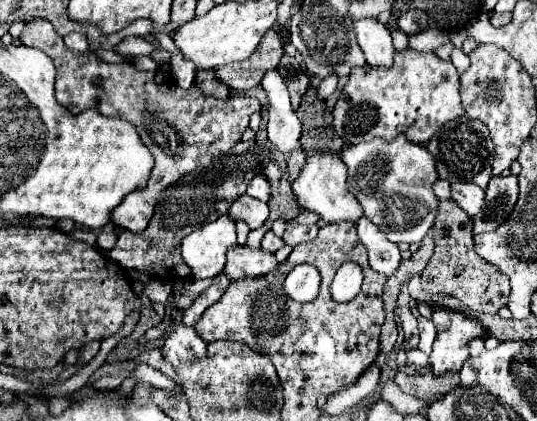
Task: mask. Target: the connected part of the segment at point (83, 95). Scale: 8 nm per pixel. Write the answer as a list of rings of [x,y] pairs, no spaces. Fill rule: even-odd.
[[[43,19],[27,21],[21,33],[21,41],[31,47],[43,49],[57,67],[55,93],[59,105],[71,113],[81,113],[85,109],[97,109],[109,117],[121,117],[137,127],[141,141],[149,147],[155,157],[155,165],[149,173],[149,181],[141,191],[129,193],[119,207],[111,211],[111,221],[127,231],[141,233],[155,209],[157,195],[179,181],[185,173],[191,173],[199,167],[209,167],[215,157],[225,155],[241,139],[243,131],[249,125],[249,117],[255,111],[261,111],[261,101],[253,97],[229,97],[215,99],[203,95],[197,85],[181,89],[171,79],[167,83],[157,83],[155,73],[139,71],[131,63],[103,63],[93,53],[75,53],[65,47],[63,37],[57,35],[51,23]],[[143,109],[143,121],[141,121]]]

